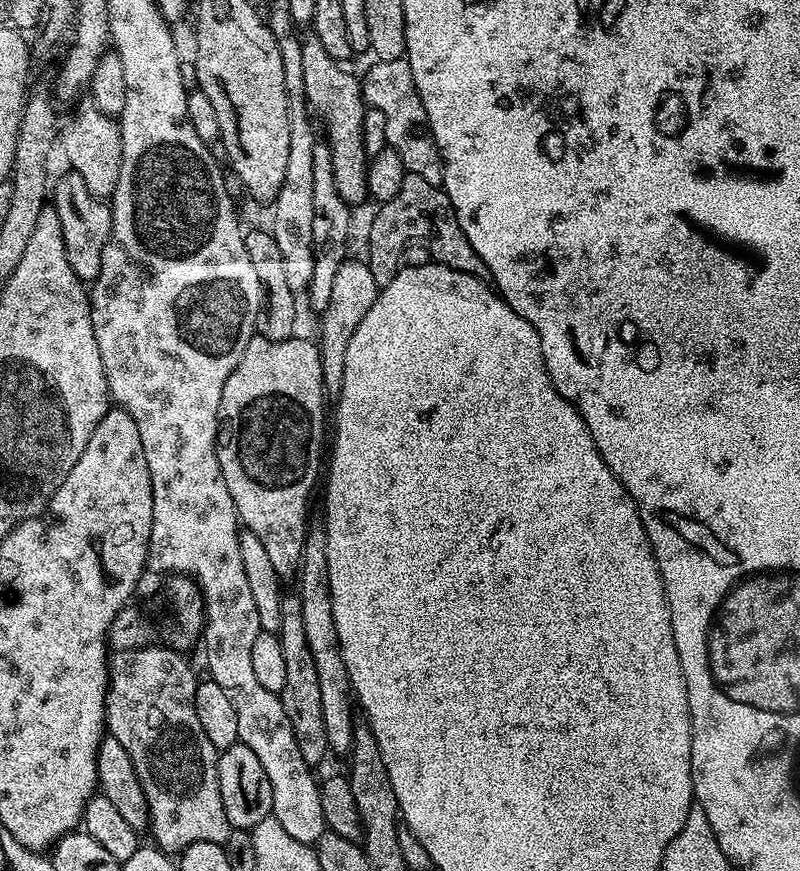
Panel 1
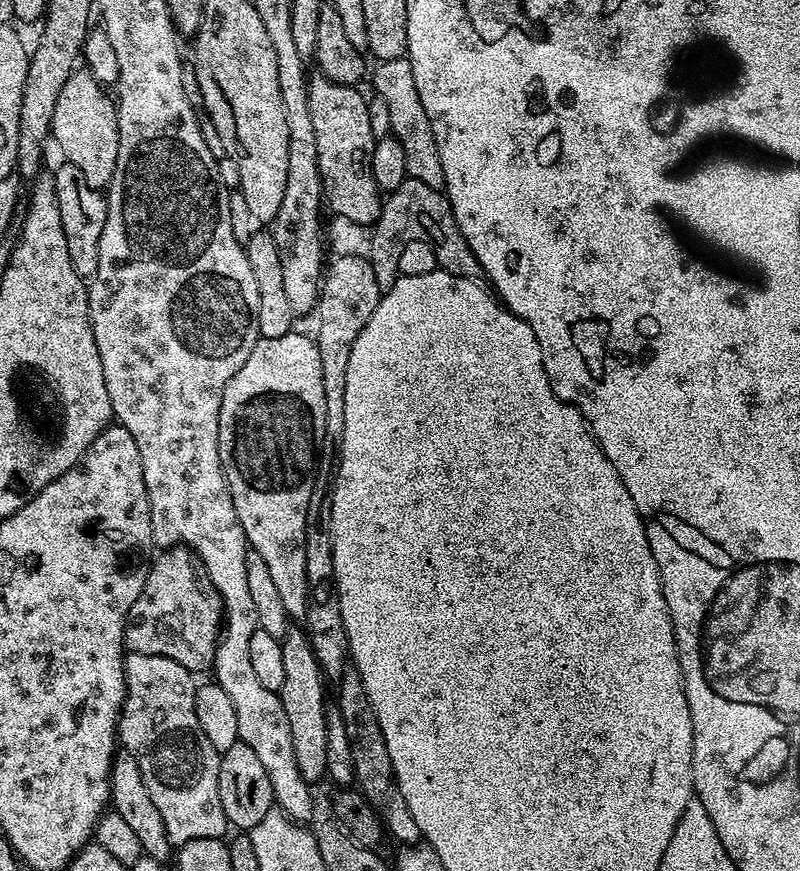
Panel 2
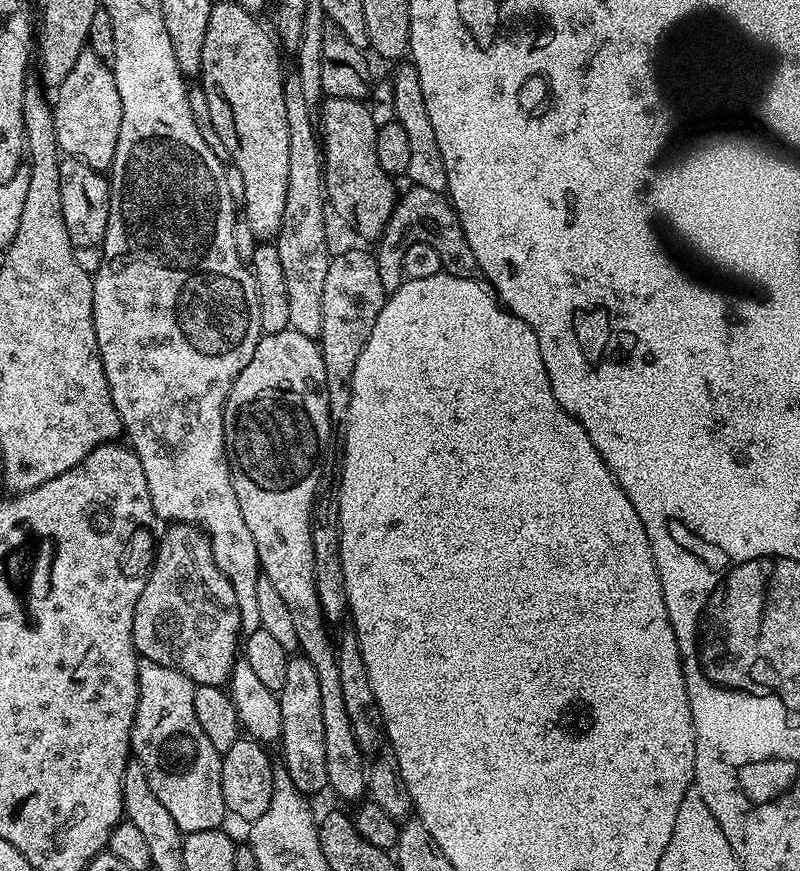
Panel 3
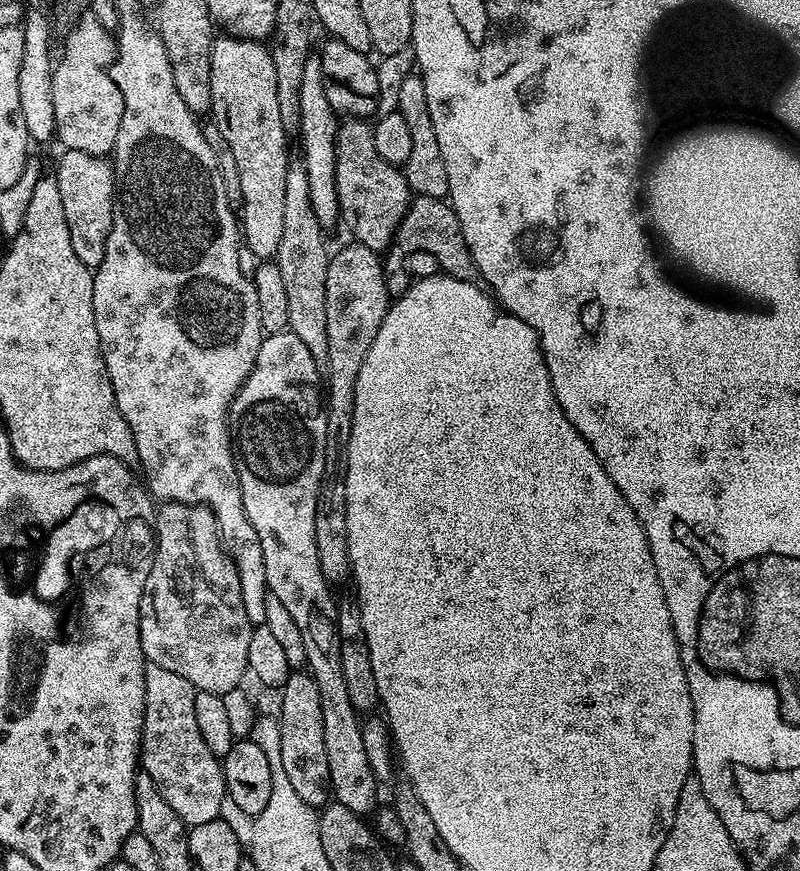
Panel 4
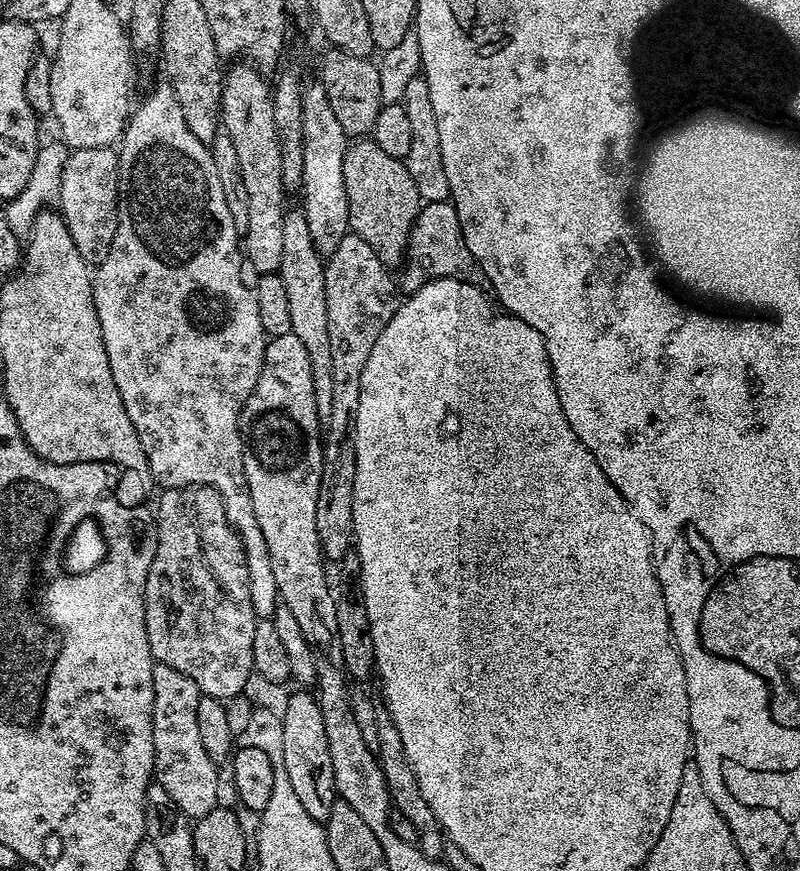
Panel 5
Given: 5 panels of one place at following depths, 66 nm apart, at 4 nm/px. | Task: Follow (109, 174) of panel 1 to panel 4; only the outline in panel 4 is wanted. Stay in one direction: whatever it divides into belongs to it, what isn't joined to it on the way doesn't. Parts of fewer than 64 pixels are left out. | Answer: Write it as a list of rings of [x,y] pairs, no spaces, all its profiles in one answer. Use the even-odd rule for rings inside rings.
[[[84,15],[69,30],[64,40],[64,54],[61,58],[59,55],[52,69],[54,136],[64,143],[63,147],[67,150],[82,150],[82,154],[107,157],[115,149],[124,109],[122,90],[118,90],[112,77],[116,42],[113,33],[102,26],[96,17]]]

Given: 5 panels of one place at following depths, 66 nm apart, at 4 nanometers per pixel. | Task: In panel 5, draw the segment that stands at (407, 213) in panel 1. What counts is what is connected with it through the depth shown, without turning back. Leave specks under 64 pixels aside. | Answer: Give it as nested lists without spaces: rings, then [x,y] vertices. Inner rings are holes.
[[[448,200],[427,202],[421,207],[412,227],[410,256],[429,272],[427,274],[429,277],[441,280],[466,280],[481,290],[489,287],[484,272],[476,265],[476,259],[466,246],[462,226],[458,222],[456,205]]]

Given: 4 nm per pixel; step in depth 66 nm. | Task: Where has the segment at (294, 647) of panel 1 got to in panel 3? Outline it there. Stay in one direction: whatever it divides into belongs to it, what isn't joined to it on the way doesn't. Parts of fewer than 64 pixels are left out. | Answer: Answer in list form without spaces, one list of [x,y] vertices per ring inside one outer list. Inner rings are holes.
[[[302,654],[289,655],[286,662],[286,682],[278,693],[282,710],[282,730],[279,748],[284,750],[282,763],[290,774],[290,782],[305,797],[328,788],[326,778],[326,729],[322,727],[322,693],[318,687],[318,674],[310,658]]]

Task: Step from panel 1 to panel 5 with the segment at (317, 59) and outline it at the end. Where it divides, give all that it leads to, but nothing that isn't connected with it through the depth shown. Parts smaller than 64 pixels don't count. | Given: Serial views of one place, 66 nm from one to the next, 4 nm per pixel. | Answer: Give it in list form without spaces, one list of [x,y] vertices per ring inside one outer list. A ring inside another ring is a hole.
[[[356,138],[345,151],[342,171],[349,202],[349,229],[370,245],[383,264],[402,263],[409,255],[412,227],[422,207],[410,170],[406,170],[403,160],[385,154],[371,138]]]

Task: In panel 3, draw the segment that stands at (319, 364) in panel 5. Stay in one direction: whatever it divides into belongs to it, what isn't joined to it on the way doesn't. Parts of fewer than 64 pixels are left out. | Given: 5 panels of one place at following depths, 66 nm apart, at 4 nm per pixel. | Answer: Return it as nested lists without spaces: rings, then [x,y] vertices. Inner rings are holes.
[[[289,75],[284,81],[286,98],[286,126],[290,126],[290,182],[286,182],[286,210],[282,210],[282,226],[274,241],[278,258],[282,258],[282,275],[286,278],[286,299],[290,301],[289,328],[298,334],[319,337],[322,330],[322,289],[326,283],[326,270],[330,259],[326,246],[325,223],[323,212],[326,205],[324,190],[324,154],[322,140],[314,123],[314,110],[308,105],[302,91],[302,82]]]

